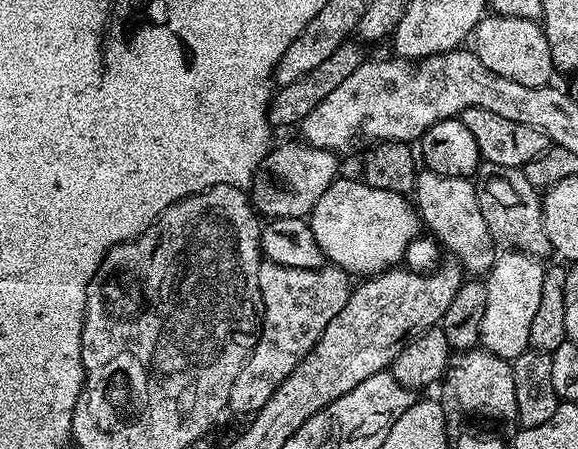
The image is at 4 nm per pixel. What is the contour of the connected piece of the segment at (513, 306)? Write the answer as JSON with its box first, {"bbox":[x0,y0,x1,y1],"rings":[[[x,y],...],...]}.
{"bbox":[478,250,546,360],"rings":[[[507,250],[495,258],[490,266],[484,282],[487,287],[487,300],[485,302],[483,321],[480,322],[478,343],[481,350],[490,351],[501,359],[513,360],[520,357],[520,353],[531,350],[529,333],[532,321],[535,320],[536,311],[540,306],[541,289],[544,284],[546,267],[535,256],[525,255],[523,251]]]}

